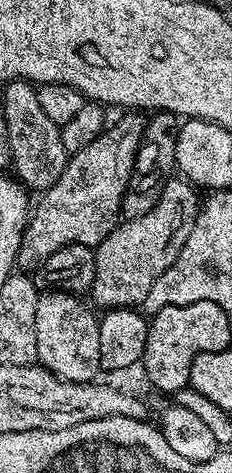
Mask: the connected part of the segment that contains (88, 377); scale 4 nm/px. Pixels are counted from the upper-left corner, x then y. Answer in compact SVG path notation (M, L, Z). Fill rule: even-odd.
M46 291L38 295L35 306L35 350L37 363L61 380L92 384L101 372L99 362L101 321L98 313L81 300L84 299L80 295L71 292Z

